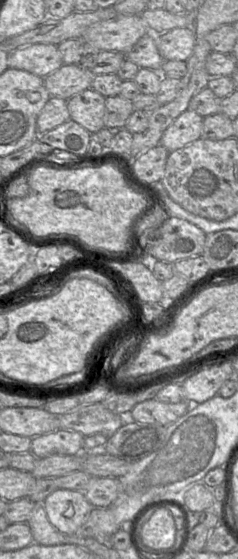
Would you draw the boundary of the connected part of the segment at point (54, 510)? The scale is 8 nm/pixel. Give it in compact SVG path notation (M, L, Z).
M57 488L42 502L49 522L60 532L73 535L94 508L80 491Z

